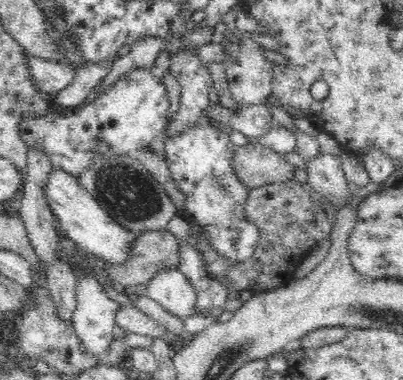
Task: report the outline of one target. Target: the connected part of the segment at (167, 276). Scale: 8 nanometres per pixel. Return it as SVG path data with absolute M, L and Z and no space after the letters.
M163 267L149 283L147 295L169 313L185 319L194 314L196 289L179 269Z

